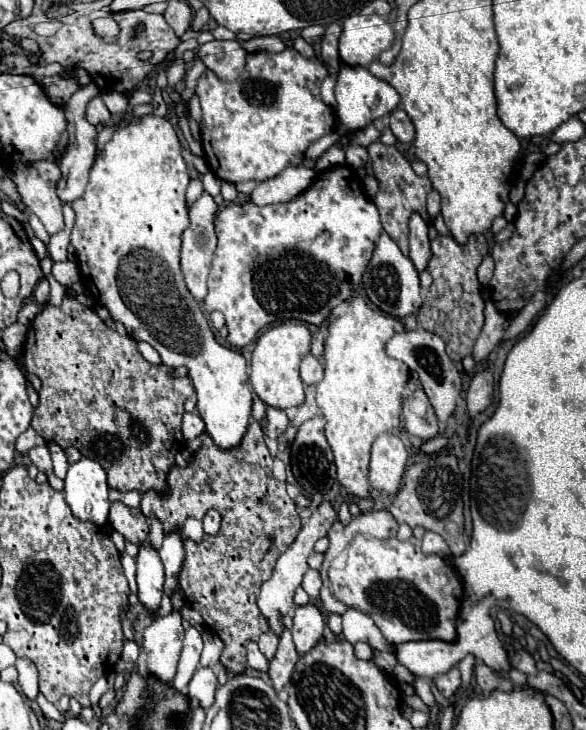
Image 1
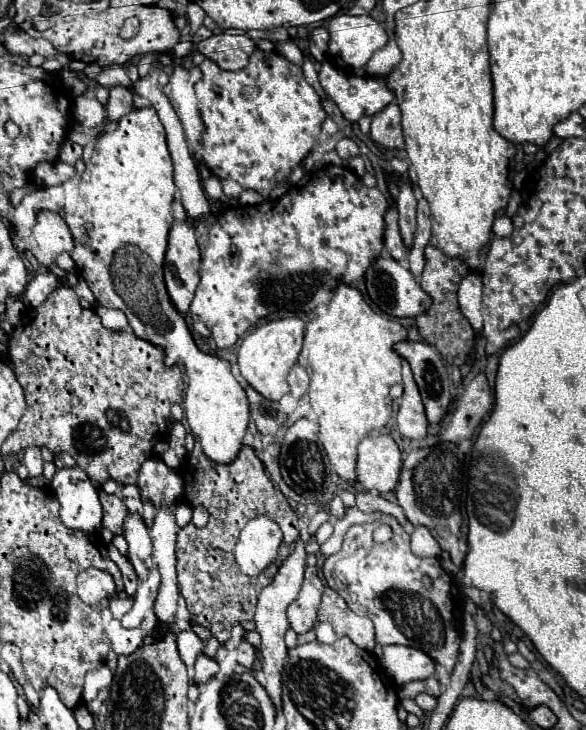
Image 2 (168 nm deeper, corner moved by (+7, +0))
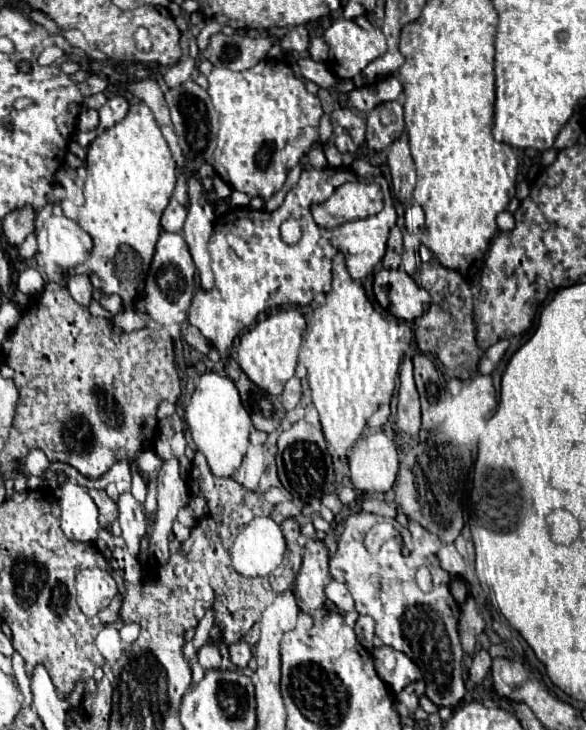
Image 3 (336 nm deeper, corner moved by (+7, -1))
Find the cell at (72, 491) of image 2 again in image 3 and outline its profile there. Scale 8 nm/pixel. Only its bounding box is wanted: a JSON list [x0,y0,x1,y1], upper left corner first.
[55,479,99,543]

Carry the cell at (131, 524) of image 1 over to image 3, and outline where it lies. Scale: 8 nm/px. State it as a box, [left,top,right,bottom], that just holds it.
[89,489,117,527]

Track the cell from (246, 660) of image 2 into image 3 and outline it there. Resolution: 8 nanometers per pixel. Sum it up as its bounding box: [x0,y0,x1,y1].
[229,641,251,667]

